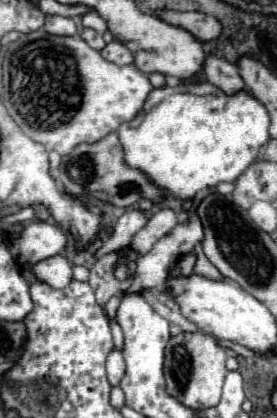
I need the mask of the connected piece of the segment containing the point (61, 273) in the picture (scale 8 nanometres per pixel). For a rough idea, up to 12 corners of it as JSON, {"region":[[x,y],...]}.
{"region":[[62,255],[38,261],[40,281],[62,289],[72,281],[72,265]]}

